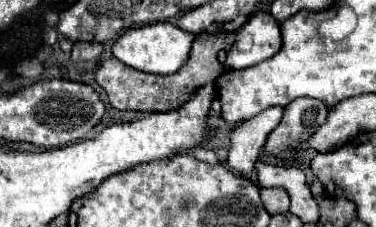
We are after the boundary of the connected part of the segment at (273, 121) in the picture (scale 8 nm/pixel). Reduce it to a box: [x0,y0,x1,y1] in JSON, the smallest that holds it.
[227,106,283,182]

